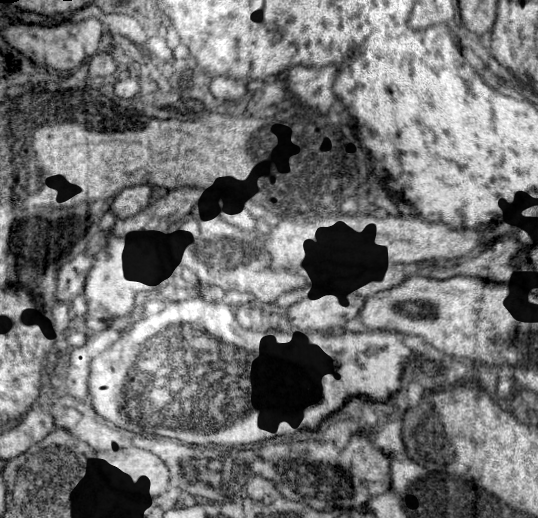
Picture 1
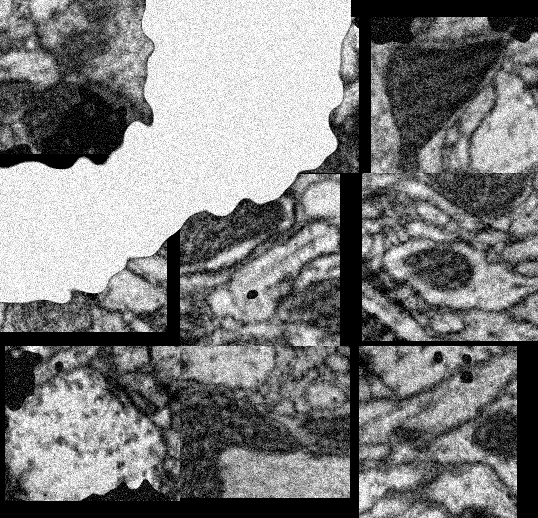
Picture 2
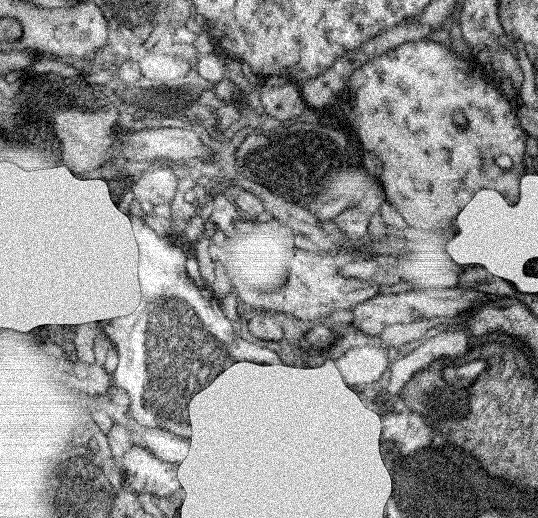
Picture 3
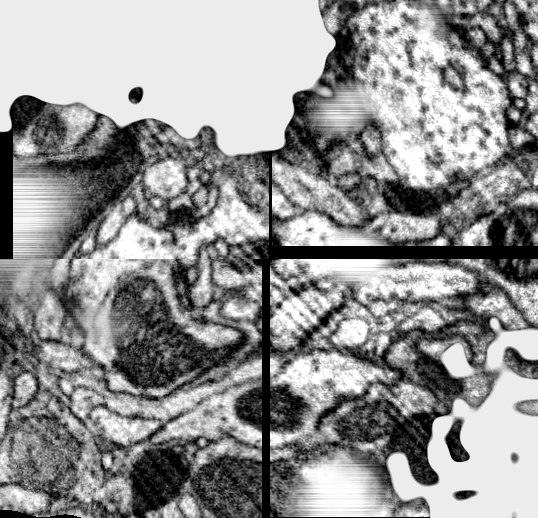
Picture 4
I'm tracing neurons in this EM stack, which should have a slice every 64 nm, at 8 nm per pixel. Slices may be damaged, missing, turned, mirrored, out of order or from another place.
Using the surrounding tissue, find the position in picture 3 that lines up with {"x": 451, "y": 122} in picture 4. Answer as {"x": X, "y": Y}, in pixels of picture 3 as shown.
{"x": 458, "y": 169}

